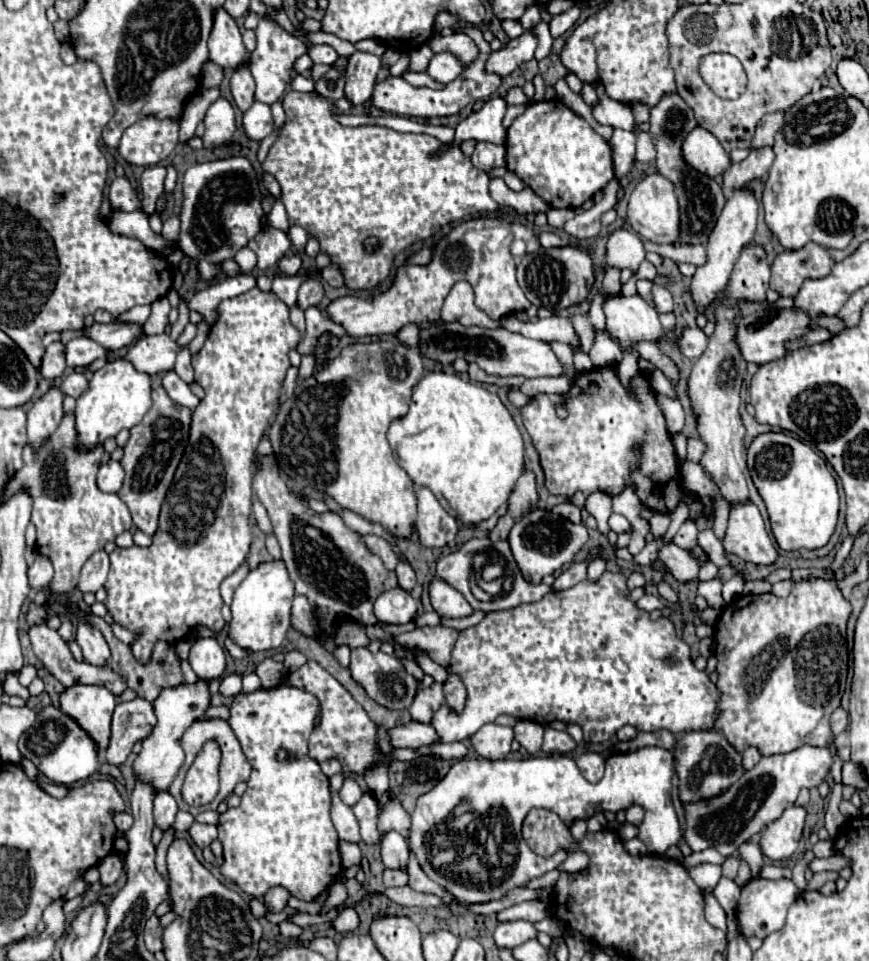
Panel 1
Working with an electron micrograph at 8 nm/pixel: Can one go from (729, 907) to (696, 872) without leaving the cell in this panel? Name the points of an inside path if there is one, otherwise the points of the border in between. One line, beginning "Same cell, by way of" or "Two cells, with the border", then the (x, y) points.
Two cells, with the border (712, 893), (712, 891), (715, 889), (715, 886), (719, 883), (719, 880), (722, 877)

